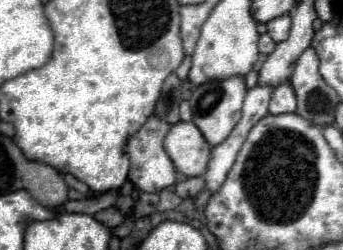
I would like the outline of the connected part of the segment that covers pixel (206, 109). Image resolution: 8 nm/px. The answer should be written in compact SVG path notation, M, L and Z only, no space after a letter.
M231 77L225 79L221 83L211 81L199 87L193 87L191 93L191 111L193 111L193 123L199 127L199 131L203 133L205 141L215 147L219 143L223 143L223 139L227 139L227 135L233 131L235 123L239 121L241 115L241 107L243 107L243 99L245 99L245 79L243 77Z

